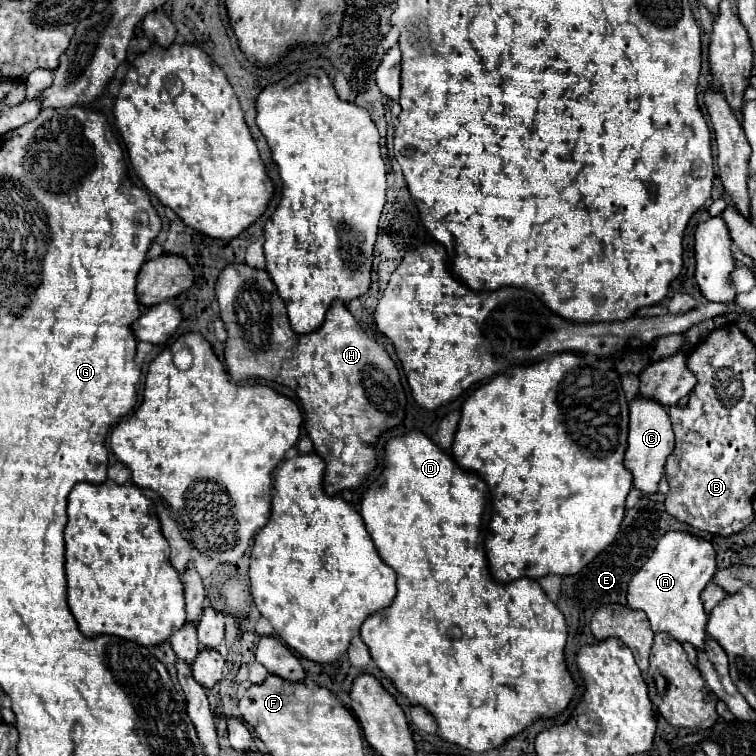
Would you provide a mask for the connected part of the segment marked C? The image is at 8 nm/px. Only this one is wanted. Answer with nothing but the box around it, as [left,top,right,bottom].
[625,398,673,494]

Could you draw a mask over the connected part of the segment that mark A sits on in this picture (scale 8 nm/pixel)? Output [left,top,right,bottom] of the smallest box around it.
[627,532,717,648]

